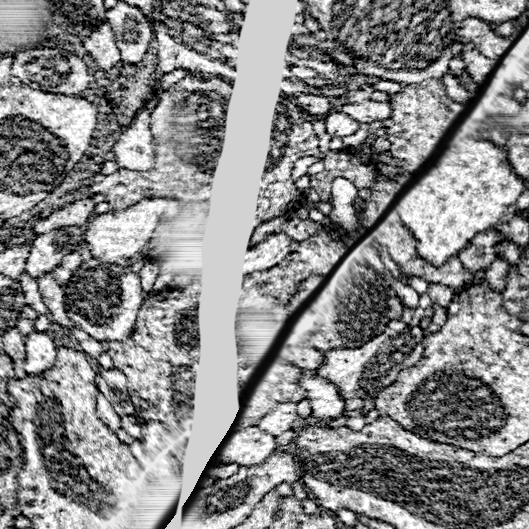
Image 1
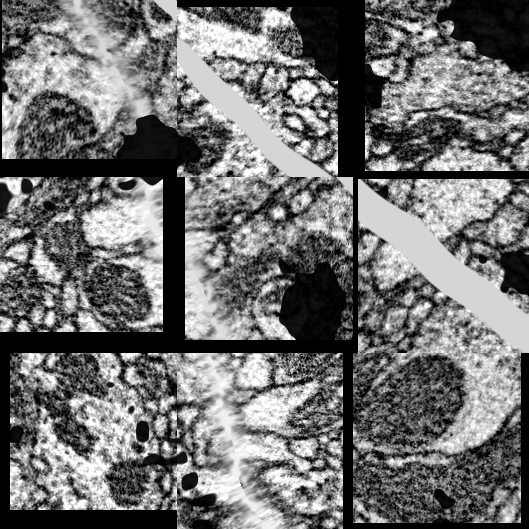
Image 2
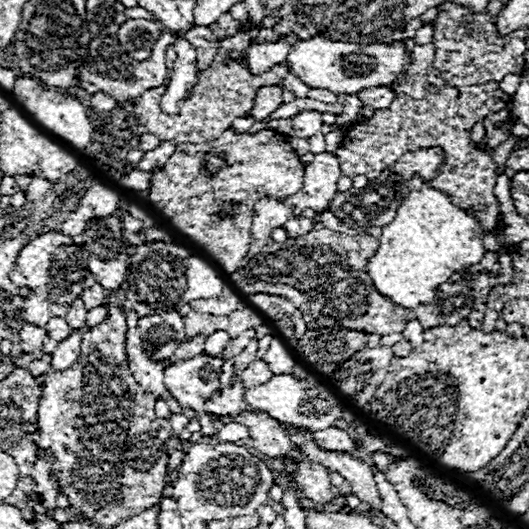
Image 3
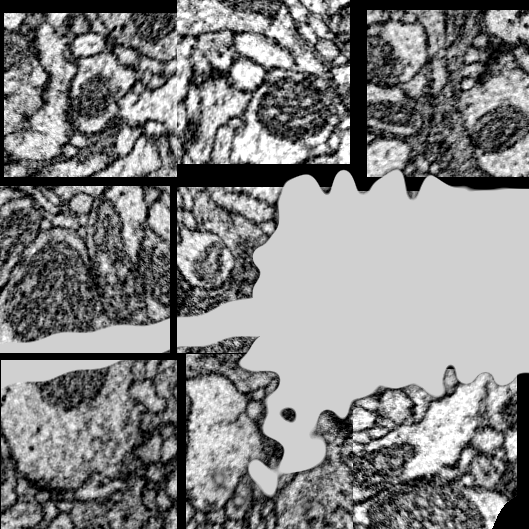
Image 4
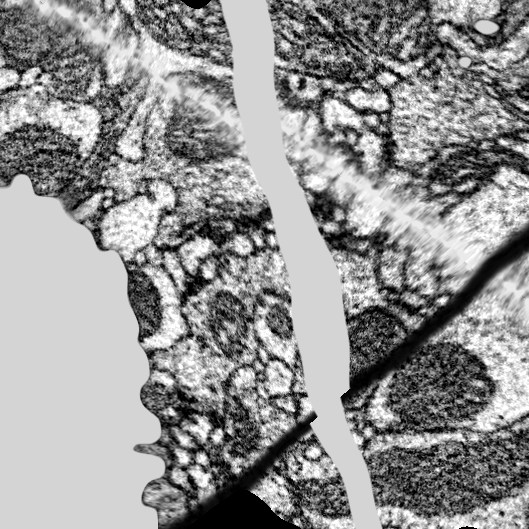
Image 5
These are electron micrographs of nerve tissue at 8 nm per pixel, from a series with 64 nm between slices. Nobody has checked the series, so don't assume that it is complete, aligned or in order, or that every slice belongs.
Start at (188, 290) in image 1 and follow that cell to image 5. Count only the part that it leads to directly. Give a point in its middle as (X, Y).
(218, 324)

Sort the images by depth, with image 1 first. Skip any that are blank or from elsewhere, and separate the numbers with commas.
1, 5, 2, 4, 3

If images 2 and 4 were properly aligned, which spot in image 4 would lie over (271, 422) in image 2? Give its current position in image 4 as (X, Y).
(118, 201)

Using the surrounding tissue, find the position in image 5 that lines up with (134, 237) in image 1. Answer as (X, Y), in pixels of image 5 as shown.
(144, 227)

